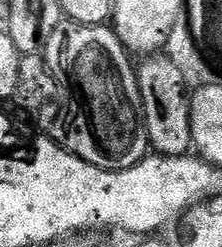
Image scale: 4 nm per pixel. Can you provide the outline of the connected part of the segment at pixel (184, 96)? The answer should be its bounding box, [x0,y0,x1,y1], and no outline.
[139,54,193,156]

